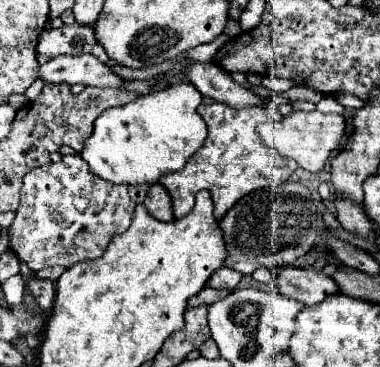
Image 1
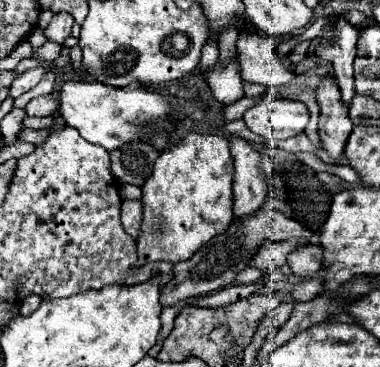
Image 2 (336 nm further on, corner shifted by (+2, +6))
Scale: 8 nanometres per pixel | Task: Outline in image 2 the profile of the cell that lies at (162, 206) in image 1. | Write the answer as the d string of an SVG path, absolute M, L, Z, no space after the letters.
M124 200L120 220L124 224L124 232L128 232L128 236L136 238L138 232L140 232L140 222L142 222L142 204L140 204L140 200Z

